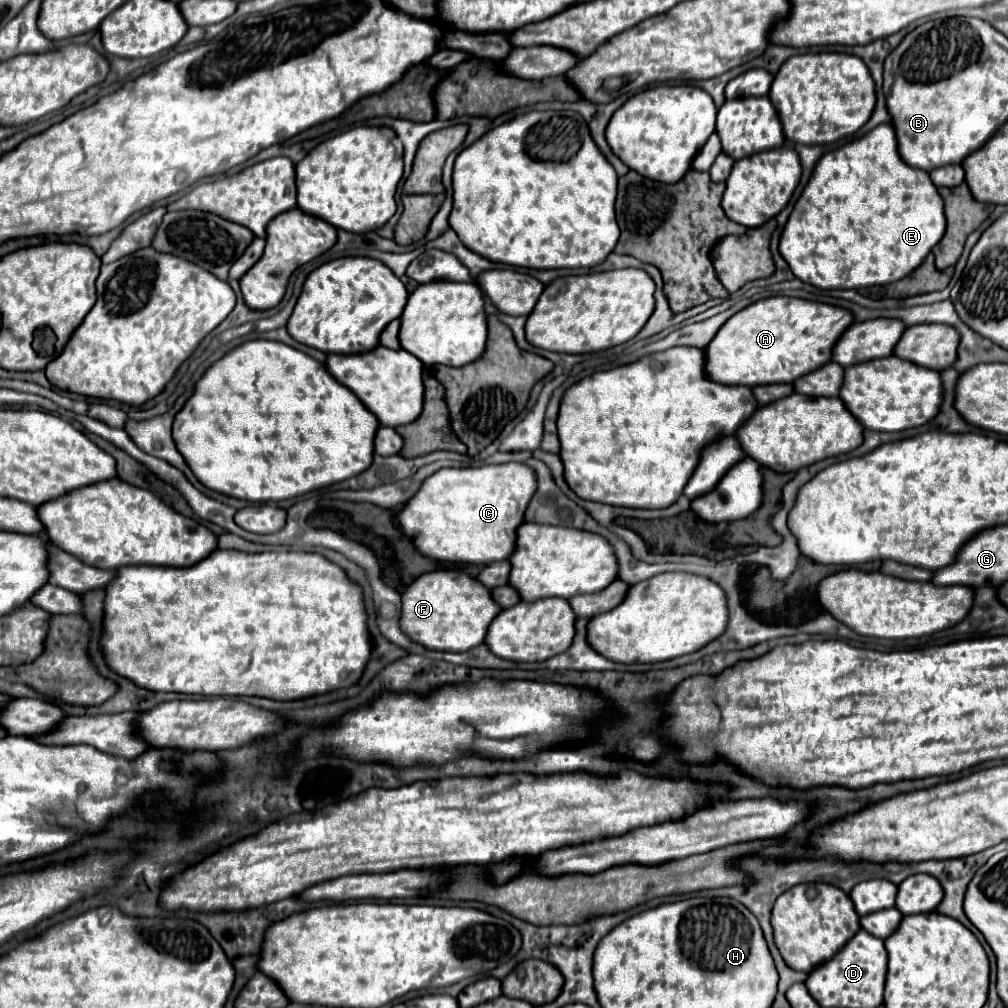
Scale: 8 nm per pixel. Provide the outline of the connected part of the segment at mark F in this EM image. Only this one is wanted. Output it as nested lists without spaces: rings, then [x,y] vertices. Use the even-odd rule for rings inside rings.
[[[433,570],[427,574],[421,574],[411,582],[411,586],[401,596],[401,618],[399,626],[407,638],[413,642],[419,642],[421,646],[427,646],[427,650],[439,650],[439,652],[467,652],[483,642],[487,626],[497,616],[501,608],[493,602],[489,590],[479,584],[475,578],[467,576],[461,570]]]

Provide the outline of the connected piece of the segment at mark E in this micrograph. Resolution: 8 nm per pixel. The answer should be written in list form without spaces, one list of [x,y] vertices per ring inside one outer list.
[[[881,124],[835,152],[827,152],[815,166],[803,194],[783,228],[779,252],[795,278],[817,288],[865,288],[891,284],[911,274],[929,250],[943,238],[943,200],[927,172],[907,166],[897,152],[891,124]]]

